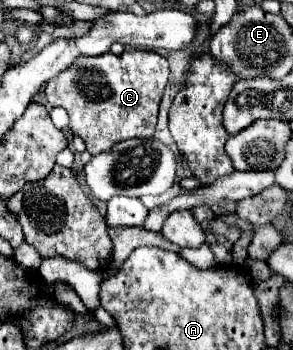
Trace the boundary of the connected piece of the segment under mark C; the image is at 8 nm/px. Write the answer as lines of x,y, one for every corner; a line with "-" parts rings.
125,50
121,56
111,52
95,58
79,58
71,68
63,70
51,78
45,86
45,98
51,106
61,106
69,112
71,132
85,140
85,146
91,154
107,152
113,144
127,138
147,138
153,136
157,124
157,110
163,98
165,86
170,75
169,64
165,56
151,50

